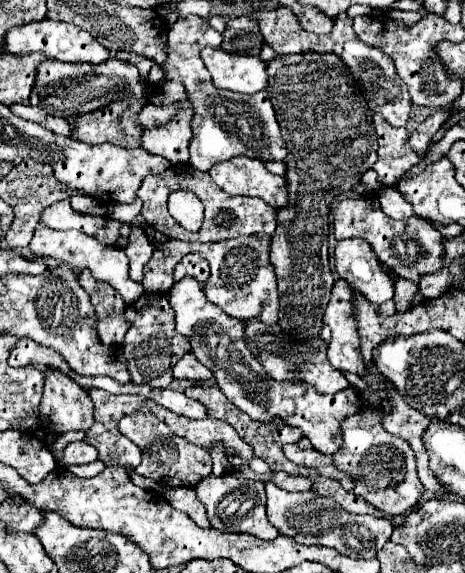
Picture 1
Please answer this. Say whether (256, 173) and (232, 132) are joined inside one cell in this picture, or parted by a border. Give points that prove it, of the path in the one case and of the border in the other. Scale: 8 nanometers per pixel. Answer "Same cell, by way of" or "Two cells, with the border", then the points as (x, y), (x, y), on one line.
Two cells, with the border (209, 172), (212, 166), (219, 165), (220, 162), (225, 162), (235, 157), (253, 158), (259, 160), (261, 163), (265, 163)

